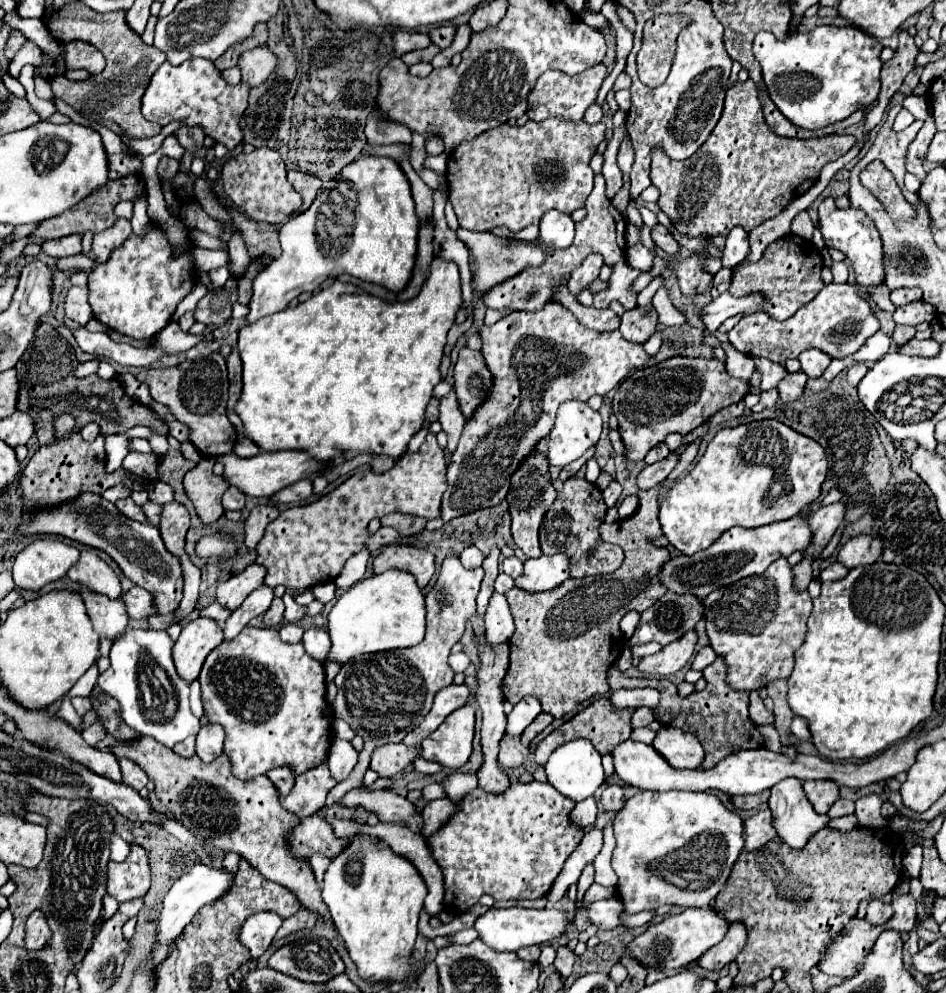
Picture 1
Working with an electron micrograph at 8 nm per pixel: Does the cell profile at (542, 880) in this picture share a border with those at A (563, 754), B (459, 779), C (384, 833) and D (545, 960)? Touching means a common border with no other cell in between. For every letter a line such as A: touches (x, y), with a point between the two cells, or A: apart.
A: touches (560, 792)
B: touches (466, 794)
C: touches (439, 868)
D: apart

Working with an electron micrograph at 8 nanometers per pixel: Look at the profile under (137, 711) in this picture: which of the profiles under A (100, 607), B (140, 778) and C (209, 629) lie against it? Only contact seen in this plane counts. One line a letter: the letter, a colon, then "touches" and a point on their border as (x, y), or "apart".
A: touches (120, 634)
B: apart
C: touches (175, 667)

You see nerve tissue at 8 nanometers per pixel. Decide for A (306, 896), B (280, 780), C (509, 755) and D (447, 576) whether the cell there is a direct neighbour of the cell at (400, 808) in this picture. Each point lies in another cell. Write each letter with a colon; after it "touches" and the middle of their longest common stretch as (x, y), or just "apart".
A: apart
B: apart
C: apart
D: touches (349, 790)

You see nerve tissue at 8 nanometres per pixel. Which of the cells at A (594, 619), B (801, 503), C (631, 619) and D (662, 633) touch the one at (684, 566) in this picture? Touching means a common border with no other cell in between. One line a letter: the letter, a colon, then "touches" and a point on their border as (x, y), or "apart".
A: touches (660, 575)
B: touches (738, 526)
C: apart
D: touches (683, 593)

